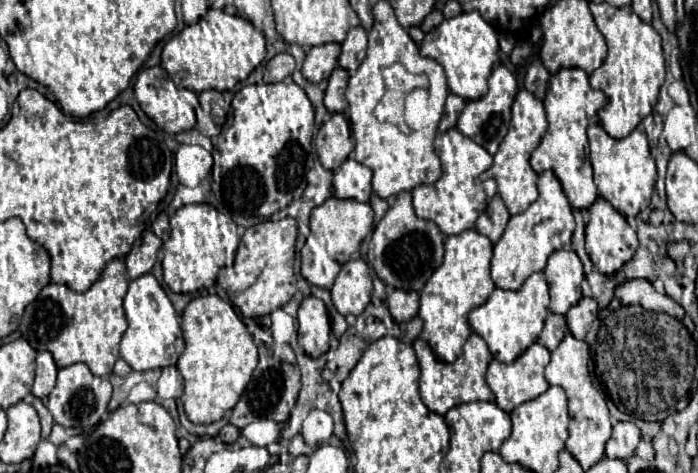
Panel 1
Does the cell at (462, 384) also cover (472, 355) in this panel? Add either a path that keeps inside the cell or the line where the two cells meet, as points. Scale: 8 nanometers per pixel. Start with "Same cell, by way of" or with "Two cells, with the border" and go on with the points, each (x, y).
Same cell, by way of (467, 382)

